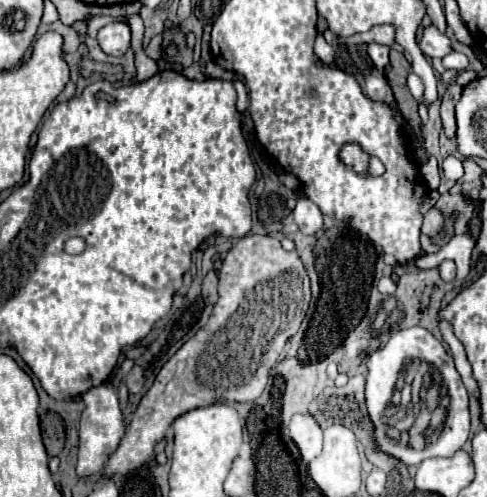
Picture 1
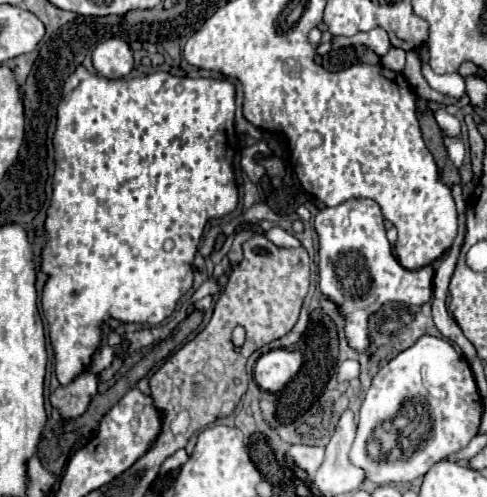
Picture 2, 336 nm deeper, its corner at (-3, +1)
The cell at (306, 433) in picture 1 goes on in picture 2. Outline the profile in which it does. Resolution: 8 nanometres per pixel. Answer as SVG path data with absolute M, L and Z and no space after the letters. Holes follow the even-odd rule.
M292 444L290 446L292 460L306 470L310 476L318 470L318 466L324 460L324 448L322 446L304 446L304 444Z

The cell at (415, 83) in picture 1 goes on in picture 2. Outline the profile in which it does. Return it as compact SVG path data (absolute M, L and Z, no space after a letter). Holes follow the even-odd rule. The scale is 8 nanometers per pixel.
M440 106L438 110L434 110L434 118L438 120L440 128L442 128L442 130L446 130L446 134L449 136L461 137L460 122L458 122L454 116L450 116L450 114L446 112L446 108L444 108L444 106Z

